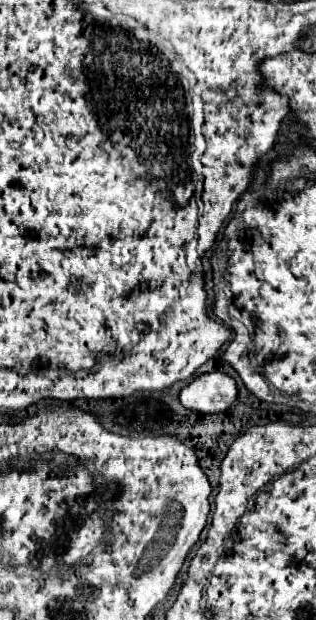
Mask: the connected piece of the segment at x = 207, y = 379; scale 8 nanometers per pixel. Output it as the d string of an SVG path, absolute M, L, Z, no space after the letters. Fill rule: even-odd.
M209 372L201 374L193 382L189 382L181 394L181 404L189 410L205 412L205 414L217 414L229 410L239 398L239 390L235 380L225 372Z

